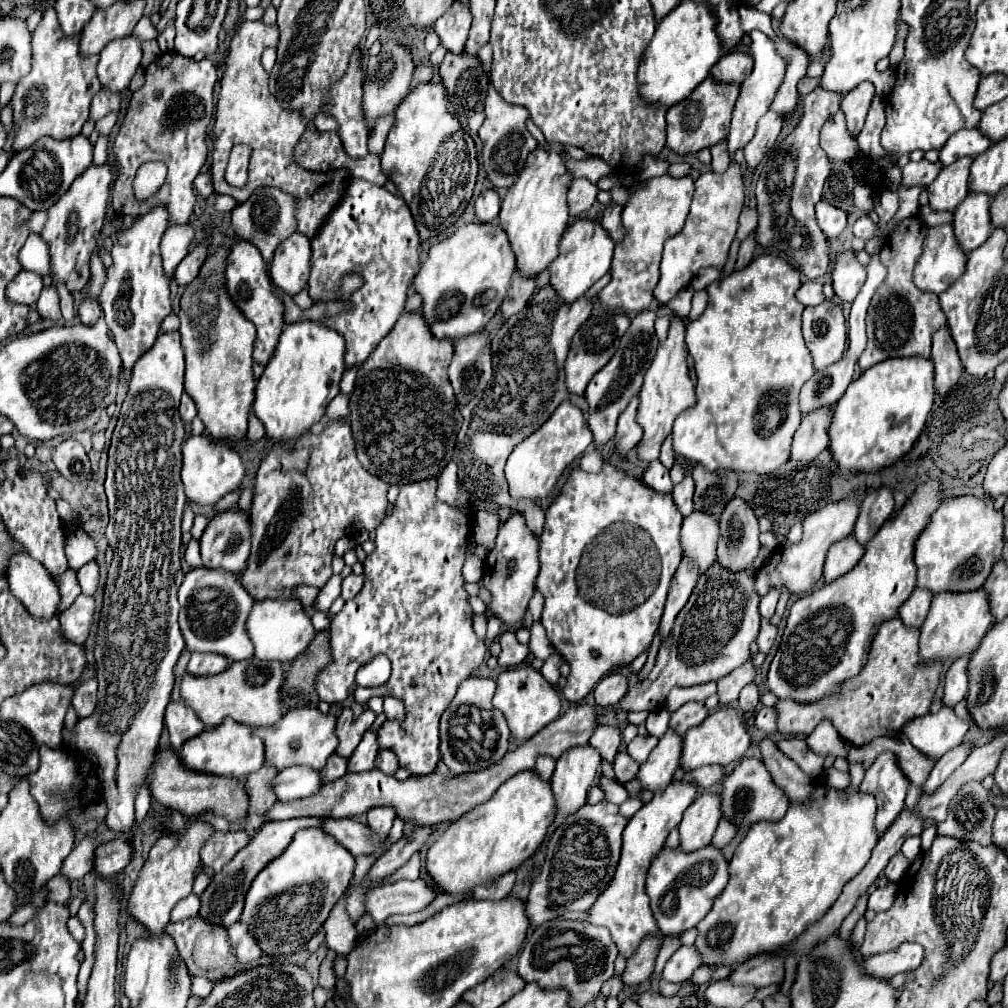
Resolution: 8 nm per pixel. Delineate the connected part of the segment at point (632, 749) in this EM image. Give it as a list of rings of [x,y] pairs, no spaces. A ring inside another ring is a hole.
[[[636,736],[628,744],[628,754],[632,760],[642,764],[650,756],[650,752],[656,748],[656,744],[658,744],[658,738],[654,738],[654,736]]]

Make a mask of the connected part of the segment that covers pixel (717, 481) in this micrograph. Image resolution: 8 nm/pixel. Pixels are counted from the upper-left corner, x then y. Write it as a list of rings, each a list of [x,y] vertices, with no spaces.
[[[696,464],[692,470],[692,478],[696,482],[694,508],[712,516],[722,514],[738,488],[738,476],[734,470],[708,472],[704,466]]]

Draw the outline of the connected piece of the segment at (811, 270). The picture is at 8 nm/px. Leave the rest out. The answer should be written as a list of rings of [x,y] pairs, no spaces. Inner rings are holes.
[[[818,86],[814,92],[810,92],[804,102],[802,102],[802,118],[798,122],[798,126],[774,148],[770,150],[764,170],[756,182],[756,202],[758,202],[758,212],[760,212],[760,220],[758,220],[758,244],[760,246],[770,246],[776,248],[784,258],[788,258],[796,268],[802,270],[802,274],[808,280],[818,280],[822,278],[832,264],[832,252],[830,252],[830,244],[828,240],[822,236],[822,230],[816,222],[814,216],[814,206],[816,202],[822,198],[822,186],[830,174],[830,160],[826,156],[826,152],[820,148],[818,144],[818,134],[822,124],[840,110],[840,100],[844,94],[834,94],[828,90],[822,90],[822,86]]]

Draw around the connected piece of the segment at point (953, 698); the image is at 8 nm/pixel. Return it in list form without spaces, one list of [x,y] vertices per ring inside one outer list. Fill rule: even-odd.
[[[966,654],[966,658],[958,658],[952,662],[952,666],[946,672],[946,688],[944,688],[944,698],[942,702],[946,706],[956,706],[968,692],[968,662],[972,654]]]

